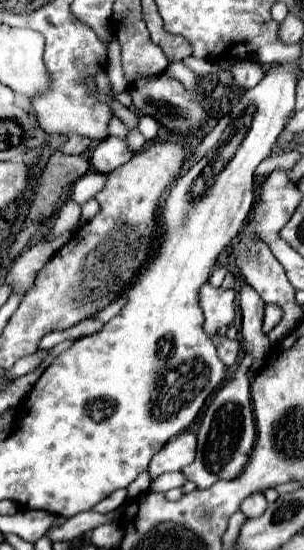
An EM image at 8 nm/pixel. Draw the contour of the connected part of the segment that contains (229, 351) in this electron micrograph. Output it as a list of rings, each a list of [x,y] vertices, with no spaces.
[[[214,335],[214,345],[218,349],[218,357],[230,367],[238,361],[240,357],[240,351],[242,351],[242,345],[238,339],[228,339],[226,335]]]

